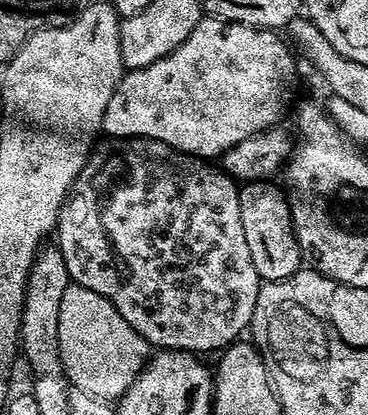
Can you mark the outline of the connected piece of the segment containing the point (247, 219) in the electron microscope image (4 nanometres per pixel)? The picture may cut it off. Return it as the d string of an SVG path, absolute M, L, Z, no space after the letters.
M253 181L243 184L239 206L242 207L242 231L246 231L246 244L250 246L250 259L264 281L281 281L300 272L302 254L296 232L292 226L292 213L287 196L273 182Z

